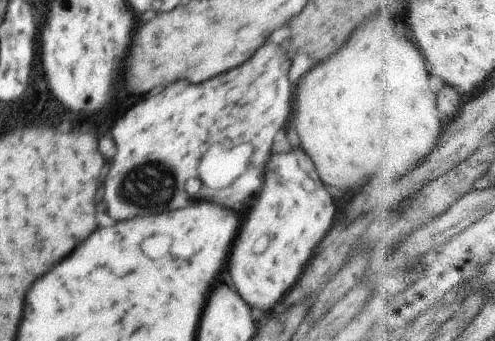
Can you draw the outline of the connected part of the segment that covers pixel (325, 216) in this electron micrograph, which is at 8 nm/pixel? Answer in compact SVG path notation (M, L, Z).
M292 150L288 154L272 154L266 168L264 186L244 218L228 264L228 274L238 294L246 300L246 304L250 304L251 308L262 310L266 315L271 312L302 276L304 266L312 258L322 238L332 228L334 216L336 216L334 202L330 198L330 192L324 188L310 156L304 154L302 150Z

